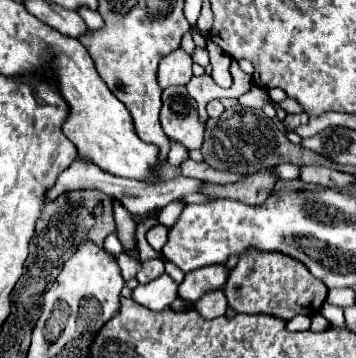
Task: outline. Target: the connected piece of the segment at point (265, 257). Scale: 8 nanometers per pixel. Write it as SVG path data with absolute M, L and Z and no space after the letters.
M251 249L247 255L241 255L237 267L231 271L225 283L225 295L229 307L233 307L237 313L267 313L287 321L295 315L313 317L319 313L327 297L327 287L291 255Z

